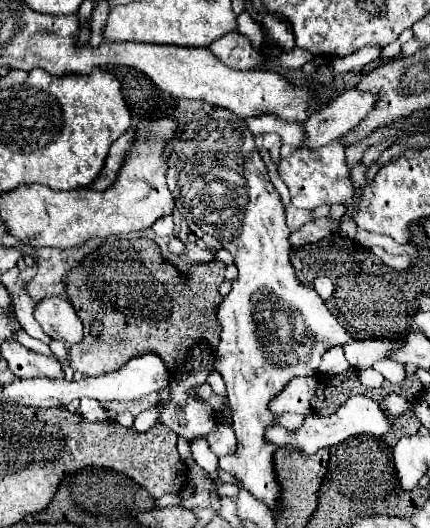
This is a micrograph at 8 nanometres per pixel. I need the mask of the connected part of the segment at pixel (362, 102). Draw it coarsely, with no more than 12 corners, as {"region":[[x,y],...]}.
{"region":[[347,89],[305,121],[305,147],[341,139],[373,111],[377,93]]}

